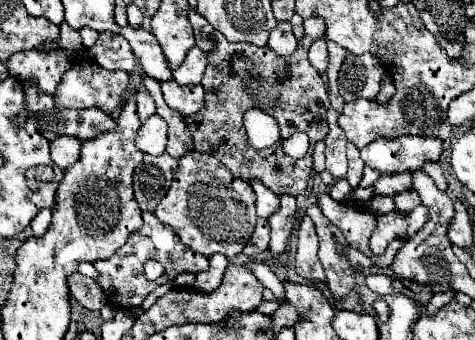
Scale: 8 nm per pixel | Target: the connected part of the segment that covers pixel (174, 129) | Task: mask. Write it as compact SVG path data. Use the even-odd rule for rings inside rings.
M142 73L142 77L144 77L144 85L146 85L148 93L156 101L156 107L158 107L156 113L168 123L168 147L166 147L166 153L172 155L174 159L180 159L184 153L190 153L194 149L192 135L188 133L188 125L186 125L184 117L178 111L174 111L172 107L166 105L164 97L162 97L160 81L150 79L146 73Z

